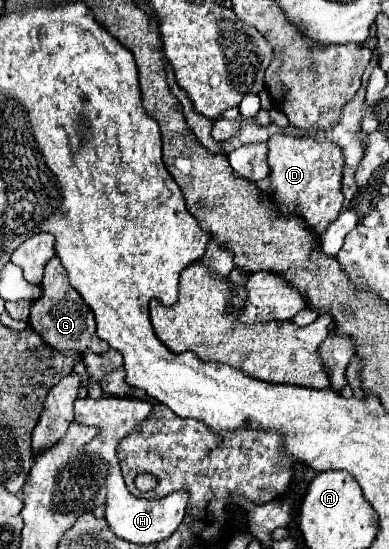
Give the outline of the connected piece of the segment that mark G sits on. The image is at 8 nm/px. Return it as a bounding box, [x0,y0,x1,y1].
[29,256,109,354]

